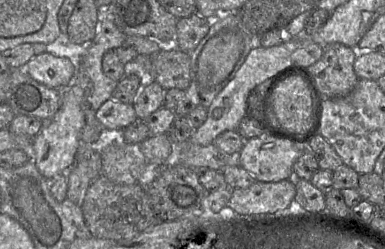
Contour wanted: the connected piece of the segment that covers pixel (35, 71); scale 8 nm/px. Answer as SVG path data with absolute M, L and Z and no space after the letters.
M49 52L33 56L24 69L38 83L53 89L67 86L75 74L73 63Z

